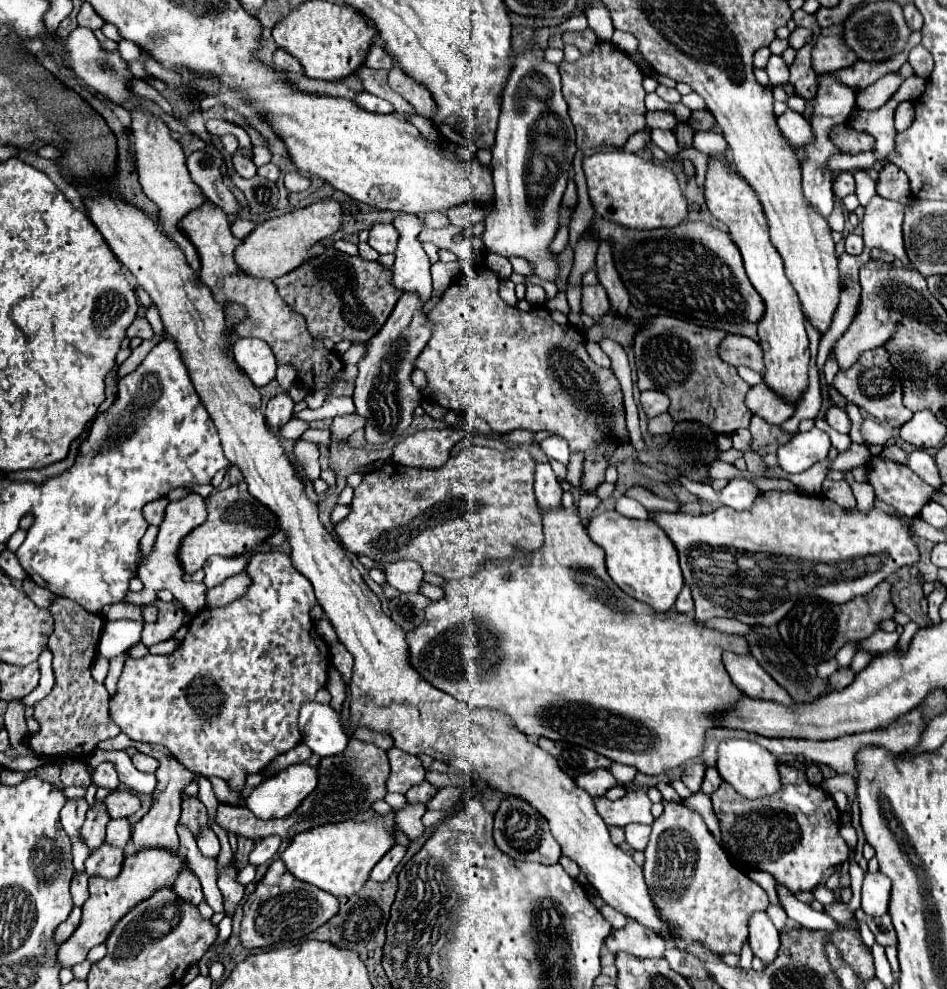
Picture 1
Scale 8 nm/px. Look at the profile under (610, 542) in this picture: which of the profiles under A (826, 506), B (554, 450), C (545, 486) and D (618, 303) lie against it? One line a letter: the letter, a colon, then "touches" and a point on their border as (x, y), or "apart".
A: touches (674, 547)
B: apart
C: apart
D: apart

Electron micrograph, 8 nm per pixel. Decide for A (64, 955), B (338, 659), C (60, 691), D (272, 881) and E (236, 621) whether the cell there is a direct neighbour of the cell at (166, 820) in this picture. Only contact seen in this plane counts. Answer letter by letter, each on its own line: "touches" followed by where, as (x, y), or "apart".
A: touches (160, 847)
B: apart
C: touches (108, 738)
D: apart
E: touches (164, 747)

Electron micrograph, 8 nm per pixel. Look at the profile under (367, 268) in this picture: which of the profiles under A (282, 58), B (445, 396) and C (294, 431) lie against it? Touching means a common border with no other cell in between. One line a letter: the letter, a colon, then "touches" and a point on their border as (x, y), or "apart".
A: apart
B: apart
C: apart

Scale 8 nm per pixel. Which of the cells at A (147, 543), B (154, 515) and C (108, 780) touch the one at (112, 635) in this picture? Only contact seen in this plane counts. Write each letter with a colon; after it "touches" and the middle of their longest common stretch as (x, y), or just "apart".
A: apart
B: apart
C: apart

